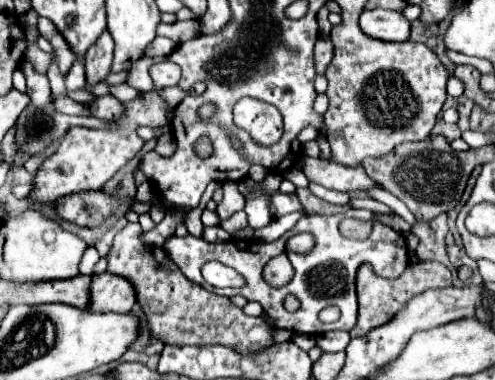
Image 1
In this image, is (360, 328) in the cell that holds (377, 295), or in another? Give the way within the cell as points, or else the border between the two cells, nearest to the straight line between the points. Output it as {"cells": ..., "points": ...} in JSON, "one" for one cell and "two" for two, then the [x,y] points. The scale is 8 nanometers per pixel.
{"cells":"one","points":[[367,312]]}

